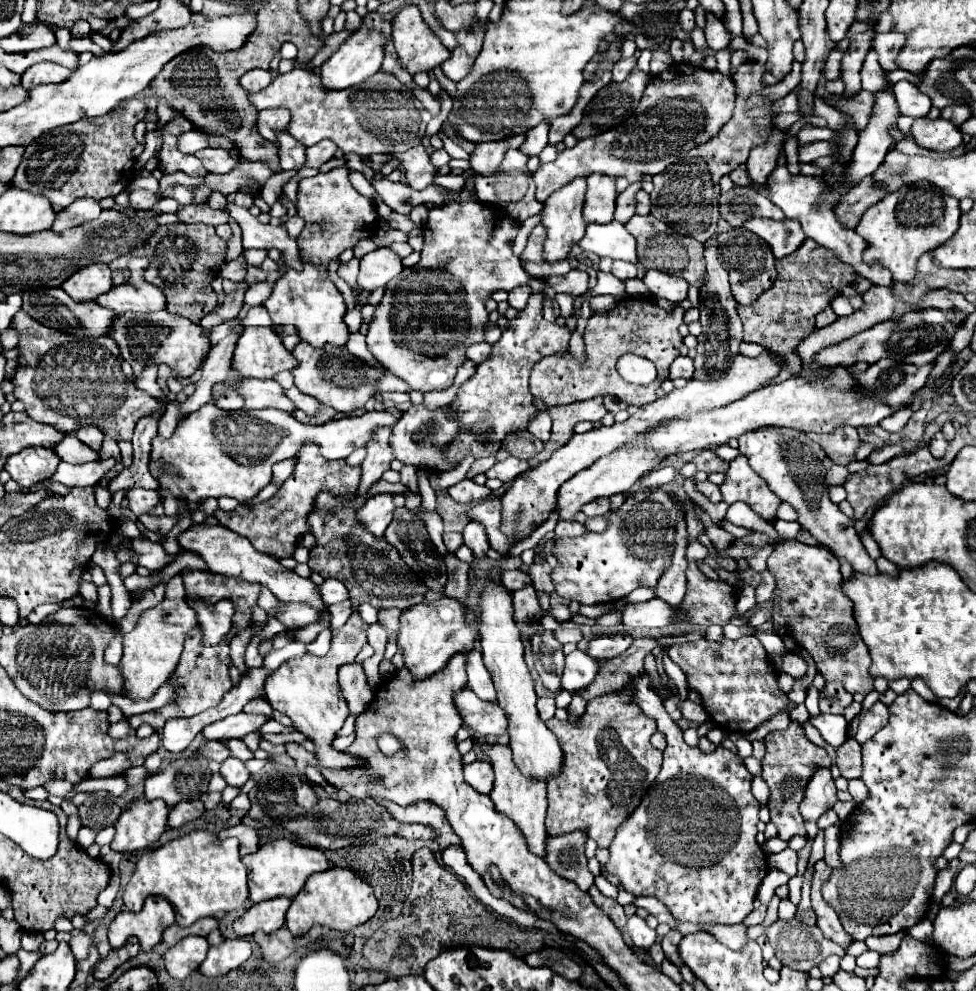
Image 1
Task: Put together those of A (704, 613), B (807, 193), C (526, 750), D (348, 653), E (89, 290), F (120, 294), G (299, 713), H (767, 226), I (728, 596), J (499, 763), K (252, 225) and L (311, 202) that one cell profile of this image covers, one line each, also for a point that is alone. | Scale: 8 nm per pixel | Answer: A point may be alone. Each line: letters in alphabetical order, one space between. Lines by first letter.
A I
B
C
D G
E
F
H
J
K
L

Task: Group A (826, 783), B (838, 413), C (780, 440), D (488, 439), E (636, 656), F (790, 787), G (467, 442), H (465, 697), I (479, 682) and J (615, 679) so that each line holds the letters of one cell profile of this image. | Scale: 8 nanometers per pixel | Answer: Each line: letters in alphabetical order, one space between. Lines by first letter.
A
B
C
D G
E J
F
H
I

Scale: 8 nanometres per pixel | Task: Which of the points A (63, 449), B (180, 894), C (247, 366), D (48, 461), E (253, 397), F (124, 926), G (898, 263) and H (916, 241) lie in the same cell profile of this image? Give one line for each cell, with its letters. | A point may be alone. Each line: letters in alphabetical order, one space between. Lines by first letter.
A
B
C
D
E
F
G H

